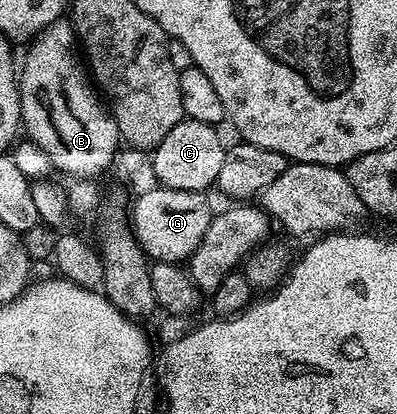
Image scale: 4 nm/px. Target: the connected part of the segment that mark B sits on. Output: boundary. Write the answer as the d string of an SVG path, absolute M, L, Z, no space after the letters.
M67 20L53 22L34 36L30 43L32 46L27 50L27 59L21 62L21 69L17 74L21 100L21 126L25 134L27 130L26 137L37 143L45 152L45 156L49 156L51 165L56 171L64 170L67 174L79 174L75 176L95 176L91 174L112 169L115 156L121 149L121 139L117 124L111 117L108 107L101 101L80 55L77 50L75 55L75 50L71 47L73 44L76 45L76 42L75 28Z

